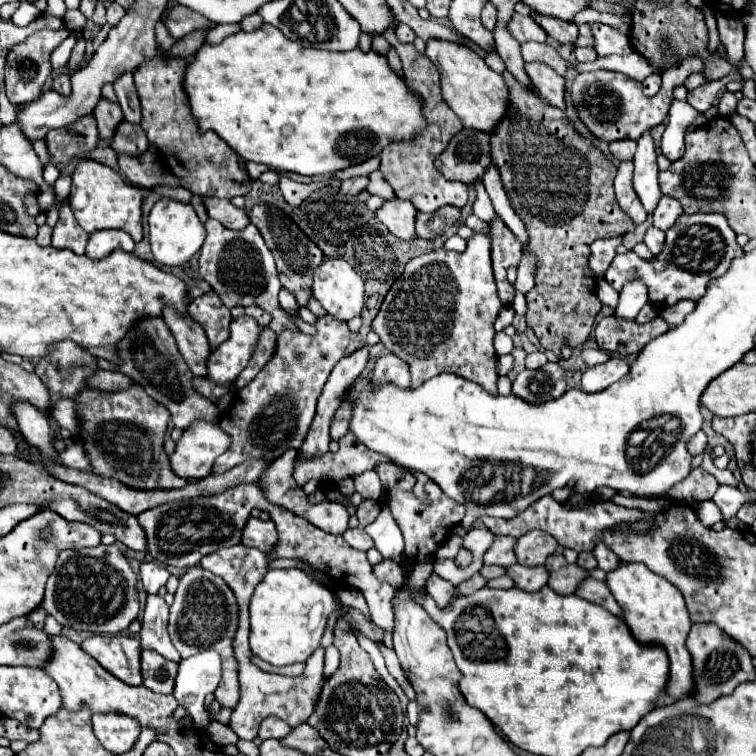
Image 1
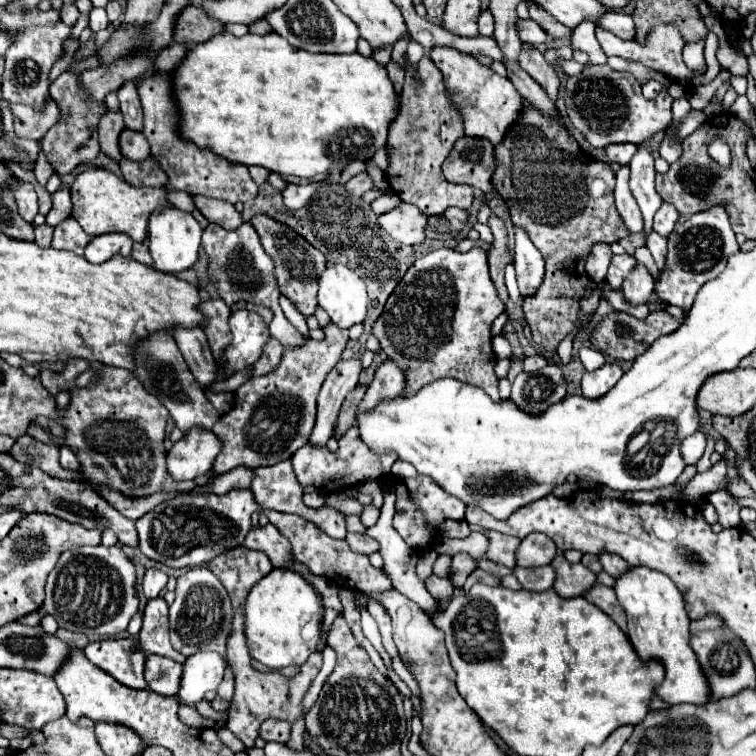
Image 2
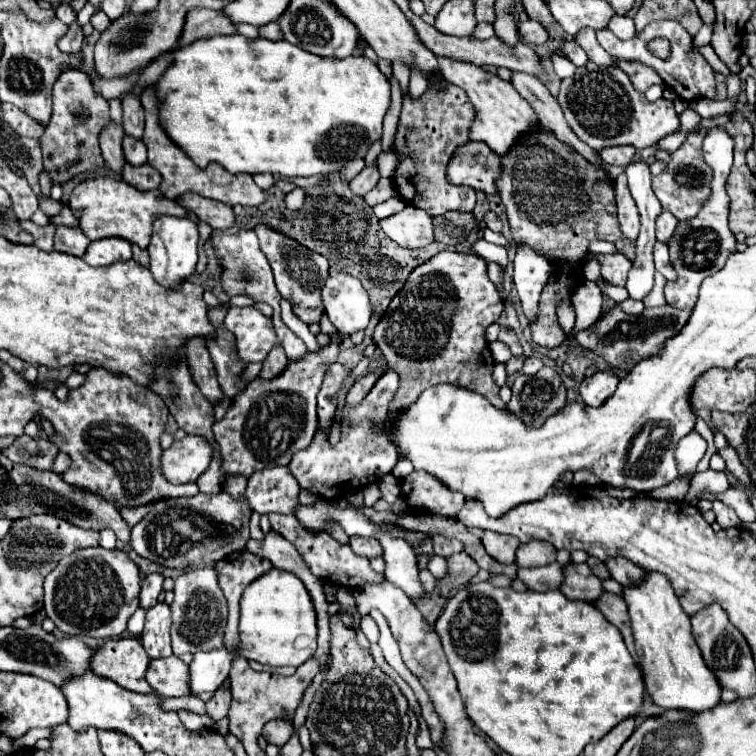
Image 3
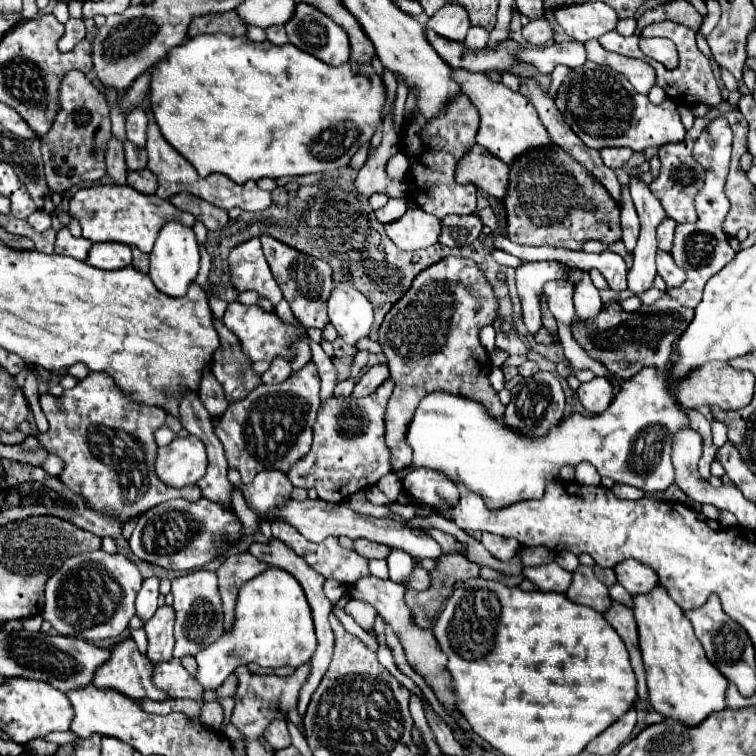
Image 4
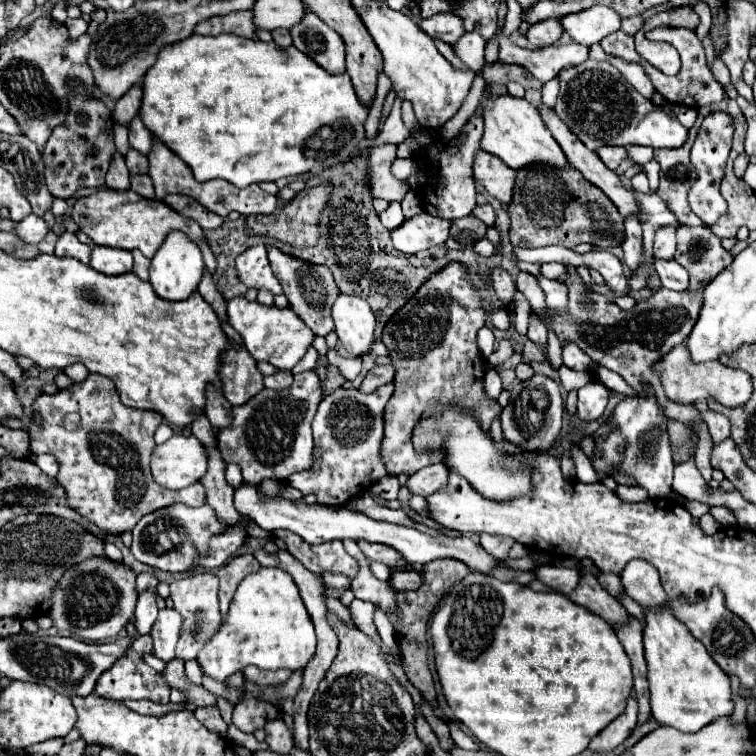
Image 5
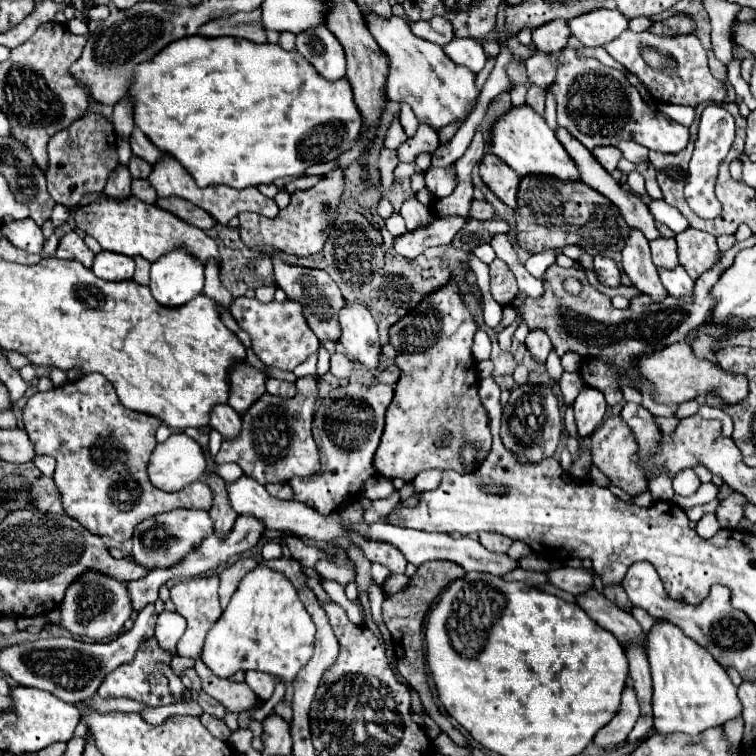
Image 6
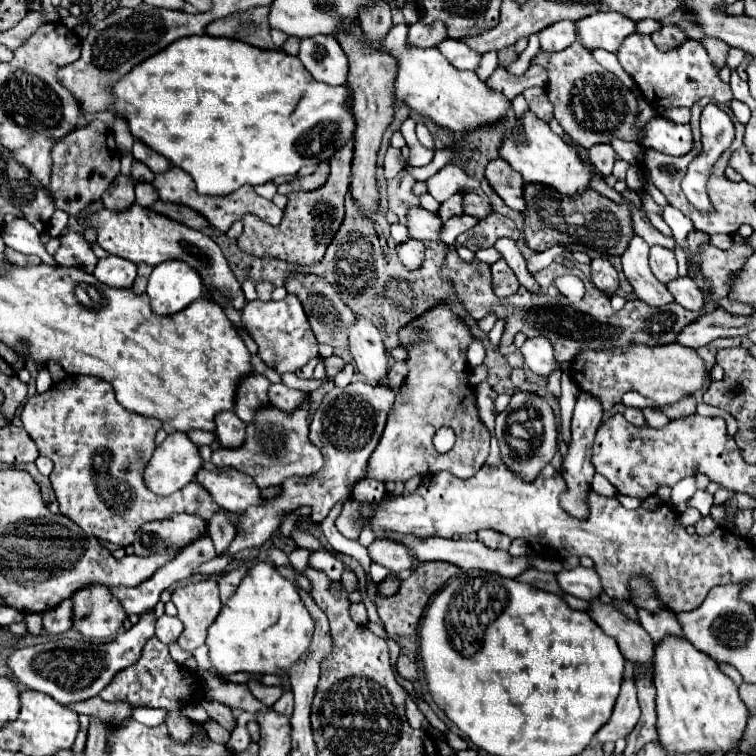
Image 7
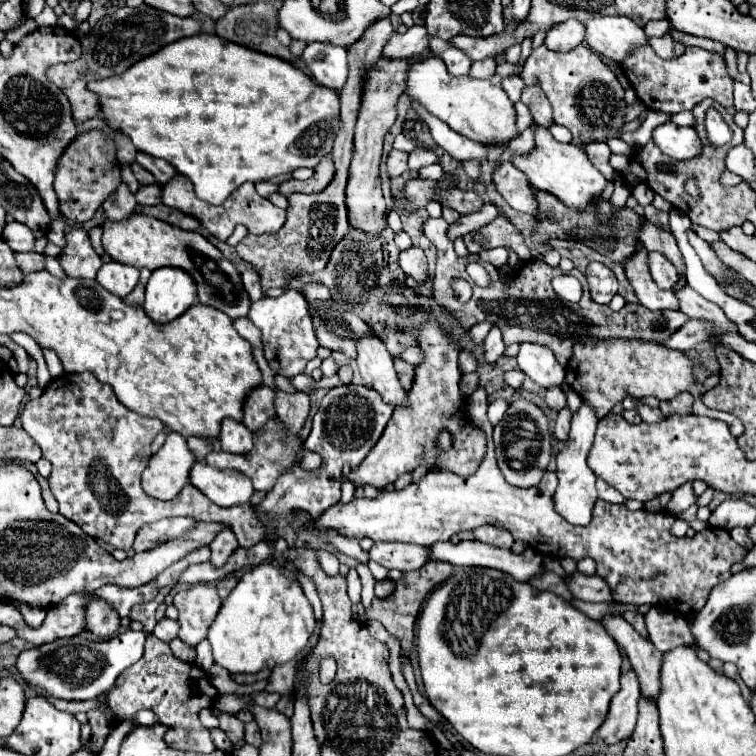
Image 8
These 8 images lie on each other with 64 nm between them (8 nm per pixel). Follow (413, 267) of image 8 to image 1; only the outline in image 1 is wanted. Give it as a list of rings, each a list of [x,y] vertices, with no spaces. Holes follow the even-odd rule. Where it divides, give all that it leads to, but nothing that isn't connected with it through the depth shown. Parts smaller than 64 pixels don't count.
[[[390,198],[386,200],[378,210],[376,210],[376,218],[398,238],[402,240],[410,240],[414,238],[414,216],[416,216],[416,208],[412,206],[412,202],[406,202],[402,198]]]

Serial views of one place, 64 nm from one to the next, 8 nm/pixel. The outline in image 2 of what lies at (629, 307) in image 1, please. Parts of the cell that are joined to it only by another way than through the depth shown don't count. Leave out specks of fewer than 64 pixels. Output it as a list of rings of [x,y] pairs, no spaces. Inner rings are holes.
[[[638,264],[638,268],[624,280],[622,284],[622,292],[624,292],[624,300],[628,306],[640,306],[646,304],[650,294],[652,294],[654,286],[652,286],[652,276],[646,270],[646,266]]]

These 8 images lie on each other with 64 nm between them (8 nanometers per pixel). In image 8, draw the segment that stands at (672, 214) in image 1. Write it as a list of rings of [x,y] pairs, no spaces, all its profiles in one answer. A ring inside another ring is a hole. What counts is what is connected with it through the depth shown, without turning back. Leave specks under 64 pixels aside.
[[[656,252],[650,254],[650,274],[660,288],[672,288],[678,282],[678,270],[672,266],[672,262],[668,262],[668,258],[662,256],[664,254]]]

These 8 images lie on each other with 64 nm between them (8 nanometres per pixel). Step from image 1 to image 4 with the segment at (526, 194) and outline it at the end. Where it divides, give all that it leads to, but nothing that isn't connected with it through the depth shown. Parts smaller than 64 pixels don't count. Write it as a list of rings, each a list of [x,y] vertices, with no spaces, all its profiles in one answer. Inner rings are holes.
[[[564,148],[528,150],[510,164],[510,184],[502,200],[508,216],[508,238],[530,246],[582,250],[588,240],[612,244],[620,240],[620,210],[616,200]],[[544,326],[534,334],[534,340],[536,340],[538,344],[546,344],[546,346],[550,346],[550,344],[558,344],[558,342],[560,342],[560,338],[554,336],[554,334],[550,334]]]

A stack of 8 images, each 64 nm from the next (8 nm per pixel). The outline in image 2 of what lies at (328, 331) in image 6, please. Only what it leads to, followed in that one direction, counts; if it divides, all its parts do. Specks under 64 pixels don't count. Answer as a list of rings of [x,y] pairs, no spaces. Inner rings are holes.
[[[256,214],[256,216],[250,220],[250,224],[256,228],[264,250],[266,250],[268,256],[274,260],[280,292],[282,292],[284,296],[288,296],[304,316],[314,314],[314,308],[316,308],[316,304],[318,304],[318,302],[316,302],[318,276],[320,276],[322,270],[326,268],[326,258],[324,258],[324,254],[322,254],[320,250],[316,250],[310,242],[306,242],[304,238],[300,238],[300,234],[294,234],[294,232],[288,230],[282,222],[276,222],[274,218],[270,218],[270,216],[266,216],[266,214]]]

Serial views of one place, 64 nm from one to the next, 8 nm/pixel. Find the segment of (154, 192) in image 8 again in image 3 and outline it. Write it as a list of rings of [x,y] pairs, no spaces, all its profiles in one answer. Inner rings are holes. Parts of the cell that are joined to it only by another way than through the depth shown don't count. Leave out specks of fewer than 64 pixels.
[[[126,164],[122,170],[122,180],[138,190],[156,190],[160,186],[160,172],[148,164],[144,166]]]

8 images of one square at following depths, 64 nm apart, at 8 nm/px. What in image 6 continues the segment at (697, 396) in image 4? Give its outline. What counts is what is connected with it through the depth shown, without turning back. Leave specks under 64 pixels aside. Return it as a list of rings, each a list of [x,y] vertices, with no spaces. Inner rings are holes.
[[[686,342],[668,346],[664,350],[660,350],[658,354],[652,352],[648,356],[642,356],[636,364],[636,370],[640,370],[640,374],[644,374],[644,378],[648,378],[656,384],[656,398],[666,404],[670,404],[670,402],[684,404],[688,400],[694,400],[698,394],[708,394],[708,392],[718,394],[728,404],[742,402],[748,396],[748,378],[744,378],[742,374],[726,372],[720,366],[712,364],[710,360],[696,358],[690,344],[686,344]]]

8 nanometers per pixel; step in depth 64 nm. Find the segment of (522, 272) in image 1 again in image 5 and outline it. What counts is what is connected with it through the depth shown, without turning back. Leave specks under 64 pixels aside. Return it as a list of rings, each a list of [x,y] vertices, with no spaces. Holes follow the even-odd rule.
[[[548,262],[548,264],[540,266],[540,274],[544,278],[550,278],[550,280],[558,280],[564,272],[566,272],[566,266],[562,266],[558,262]],[[530,312],[528,322],[530,322],[528,334],[526,334],[528,340],[532,340],[532,342],[536,342],[536,344],[546,344],[546,326],[542,324],[542,320],[540,320],[534,312]]]

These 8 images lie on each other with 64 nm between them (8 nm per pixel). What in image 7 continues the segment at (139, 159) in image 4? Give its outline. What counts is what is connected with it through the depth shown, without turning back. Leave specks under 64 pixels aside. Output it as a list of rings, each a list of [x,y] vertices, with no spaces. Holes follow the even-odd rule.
[[[132,162],[132,178],[136,182],[152,182],[154,174],[152,170],[148,170],[148,166],[144,166],[144,162]]]

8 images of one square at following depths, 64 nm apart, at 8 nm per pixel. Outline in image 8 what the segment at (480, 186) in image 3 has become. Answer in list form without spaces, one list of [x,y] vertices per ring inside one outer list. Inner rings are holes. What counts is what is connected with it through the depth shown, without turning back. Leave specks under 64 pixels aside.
[[[502,162],[494,168],[492,182],[502,198],[518,212],[536,214],[536,200],[532,194],[532,186],[528,178],[510,162]]]

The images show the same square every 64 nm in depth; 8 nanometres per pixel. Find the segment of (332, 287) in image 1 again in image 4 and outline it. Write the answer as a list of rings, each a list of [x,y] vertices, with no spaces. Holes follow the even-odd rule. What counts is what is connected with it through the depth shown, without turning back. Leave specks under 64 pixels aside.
[[[346,280],[334,282],[332,294],[328,298],[328,316],[344,342],[352,346],[360,338],[368,336],[374,322],[372,304],[352,282]]]

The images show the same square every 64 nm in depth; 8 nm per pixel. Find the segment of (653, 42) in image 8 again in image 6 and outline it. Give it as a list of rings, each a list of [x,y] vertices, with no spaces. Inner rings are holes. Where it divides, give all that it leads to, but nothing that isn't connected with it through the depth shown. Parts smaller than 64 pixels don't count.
[[[674,14],[668,20],[652,22],[650,32],[652,34],[674,36],[674,34],[684,34],[684,32],[694,32],[694,28],[696,28],[696,22],[694,22],[692,16],[688,16],[688,14]]]

